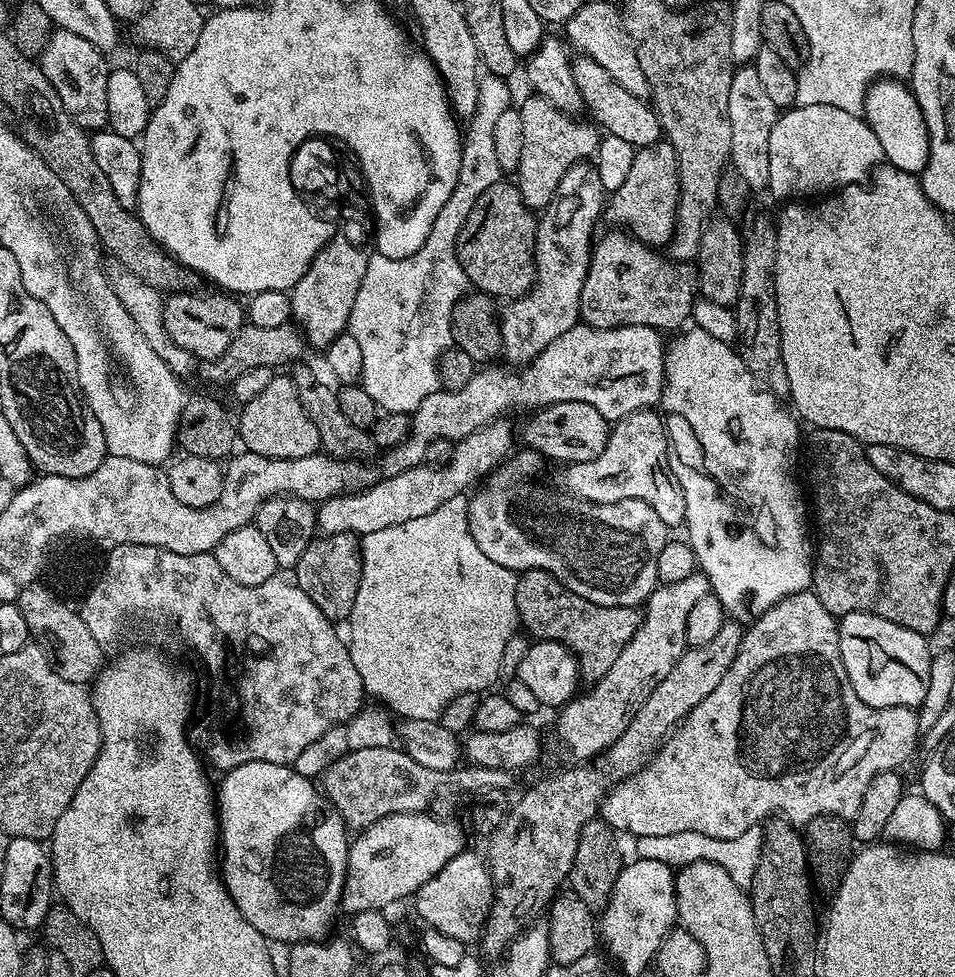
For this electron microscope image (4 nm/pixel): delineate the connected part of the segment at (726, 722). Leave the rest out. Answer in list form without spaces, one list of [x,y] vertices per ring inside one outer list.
[[[809,590],[786,597],[766,612],[755,617],[752,625],[747,625],[744,637],[740,643],[738,654],[726,670],[726,678],[718,682],[718,686],[673,731],[672,735],[660,745],[656,755],[642,770],[638,770],[630,778],[620,781],[604,798],[600,806],[599,815],[604,823],[610,825],[617,833],[629,832],[632,838],[642,835],[677,834],[683,831],[694,831],[699,834],[710,835],[712,839],[737,839],[746,831],[757,827],[769,818],[787,820],[793,826],[809,824],[819,816],[837,816],[843,820],[852,821],[854,814],[858,814],[858,805],[862,802],[862,794],[866,794],[866,786],[877,774],[897,771],[912,756],[916,744],[921,743],[922,735],[918,732],[917,709],[906,706],[890,706],[889,708],[875,708],[866,706],[854,694],[854,686],[850,686],[850,678],[846,674],[846,666],[842,666],[842,650],[840,649],[840,626],[837,617],[822,606],[815,592]]]

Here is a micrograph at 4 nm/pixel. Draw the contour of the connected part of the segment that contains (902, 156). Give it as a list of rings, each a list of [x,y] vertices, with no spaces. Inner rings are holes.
[[[896,78],[877,80],[866,94],[862,116],[878,136],[884,160],[891,167],[913,174],[923,172],[928,161],[928,131],[922,118],[922,110],[907,83]]]

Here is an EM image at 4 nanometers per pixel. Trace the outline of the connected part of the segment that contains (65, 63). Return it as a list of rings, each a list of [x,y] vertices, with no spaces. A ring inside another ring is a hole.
[[[57,27],[48,38],[46,50],[38,58],[40,69],[50,78],[58,98],[66,106],[70,118],[85,130],[108,128],[108,107],[106,106],[106,82],[110,71],[105,53],[100,52],[86,40],[69,30]]]

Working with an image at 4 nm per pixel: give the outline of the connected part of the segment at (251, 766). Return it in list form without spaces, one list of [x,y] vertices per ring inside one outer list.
[[[246,762],[223,773],[220,788],[218,784],[218,832],[222,837],[222,879],[228,887],[228,893],[234,898],[236,905],[250,926],[258,930],[269,941],[281,940],[284,946],[302,944],[305,940],[322,940],[329,935],[328,932],[340,912],[340,899],[344,893],[344,879],[348,873],[348,846],[350,843],[350,832],[346,827],[339,811],[324,795],[319,787],[316,788],[311,779],[296,772],[295,767],[286,764],[275,764],[274,762]]]

